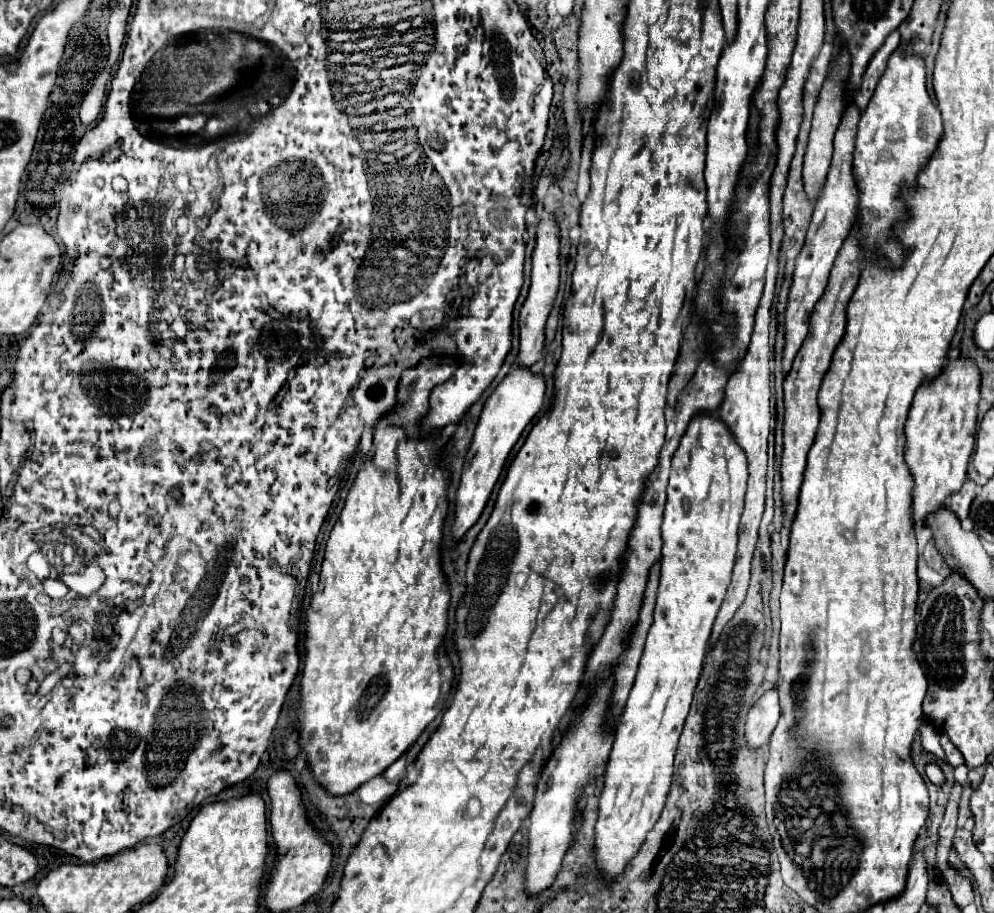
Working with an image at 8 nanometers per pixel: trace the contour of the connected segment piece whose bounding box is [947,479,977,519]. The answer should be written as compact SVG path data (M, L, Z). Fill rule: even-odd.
M967 479L967 481L963 483L963 487L961 487L955 495L951 495L951 499L949 499L947 505L951 507L951 511L953 511L959 519L965 519L967 513L969 513L969 505L971 505L971 501L975 499L975 495L977 495L977 485L975 485L975 481Z

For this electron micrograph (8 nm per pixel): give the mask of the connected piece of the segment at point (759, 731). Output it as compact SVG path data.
M773 687L759 697L759 701L751 707L747 715L745 737L749 747L767 745L777 721L779 721L779 691L777 687Z

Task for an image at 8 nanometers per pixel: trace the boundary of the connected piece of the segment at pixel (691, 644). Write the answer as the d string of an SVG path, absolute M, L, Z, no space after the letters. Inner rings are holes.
M697 413L683 439L679 449L673 455L673 463L671 463L671 477L669 477L669 487L667 487L667 505L665 505L665 515L663 515L663 525L661 525L661 535L663 535L663 555L661 555L661 579L659 579L659 589L657 589L657 603L655 603L655 613L653 613L653 625L649 627L647 633L647 641L645 641L645 649L639 661L639 671L637 671L637 679L631 687L627 705L619 717L617 723L617 735L615 735L615 743L611 749L611 757L609 763L605 767L605 787L599 799L599 819L597 819L597 827L595 827L595 859L599 869L603 871L603 875L607 879L611 879L613 875L617 877L625 865L629 863L629 859L639 851L641 843L645 841L647 831L655 825L655 821L661 815L661 809L665 805L665 797L669 793L669 785L671 785L671 777L673 777L673 755L677 749L677 741L685 723L685 717L689 713L689 705L693 699L693 691L697 687L699 681L699 673L701 673L701 665L705 659L705 651L707 651L707 643L711 637L711 629L713 629L713 621L717 617L717 611L721 607L723 595L727 591L729 579L731 579L731 571L733 571L733 559L737 553L737 529L739 529L739 517L743 513L743 497L745 497L745 489L747 489L747 457L743 455L743 449L739 447L739 443L735 443L735 439L731 439L731 431L727 431L727 427L723 427L723 421L717 415L711 413Z

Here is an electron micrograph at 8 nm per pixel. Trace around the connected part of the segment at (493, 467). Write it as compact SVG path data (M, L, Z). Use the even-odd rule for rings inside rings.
M511 365L509 375L497 385L497 389L489 395L489 399L483 405L473 443L467 451L461 485L457 489L457 507L455 507L455 525L453 525L453 537L461 539L467 529L479 519L499 475L501 469L509 457L509 451L521 437L523 429L529 425L529 421L539 413L545 399L545 377L541 373L533 373L527 367Z

